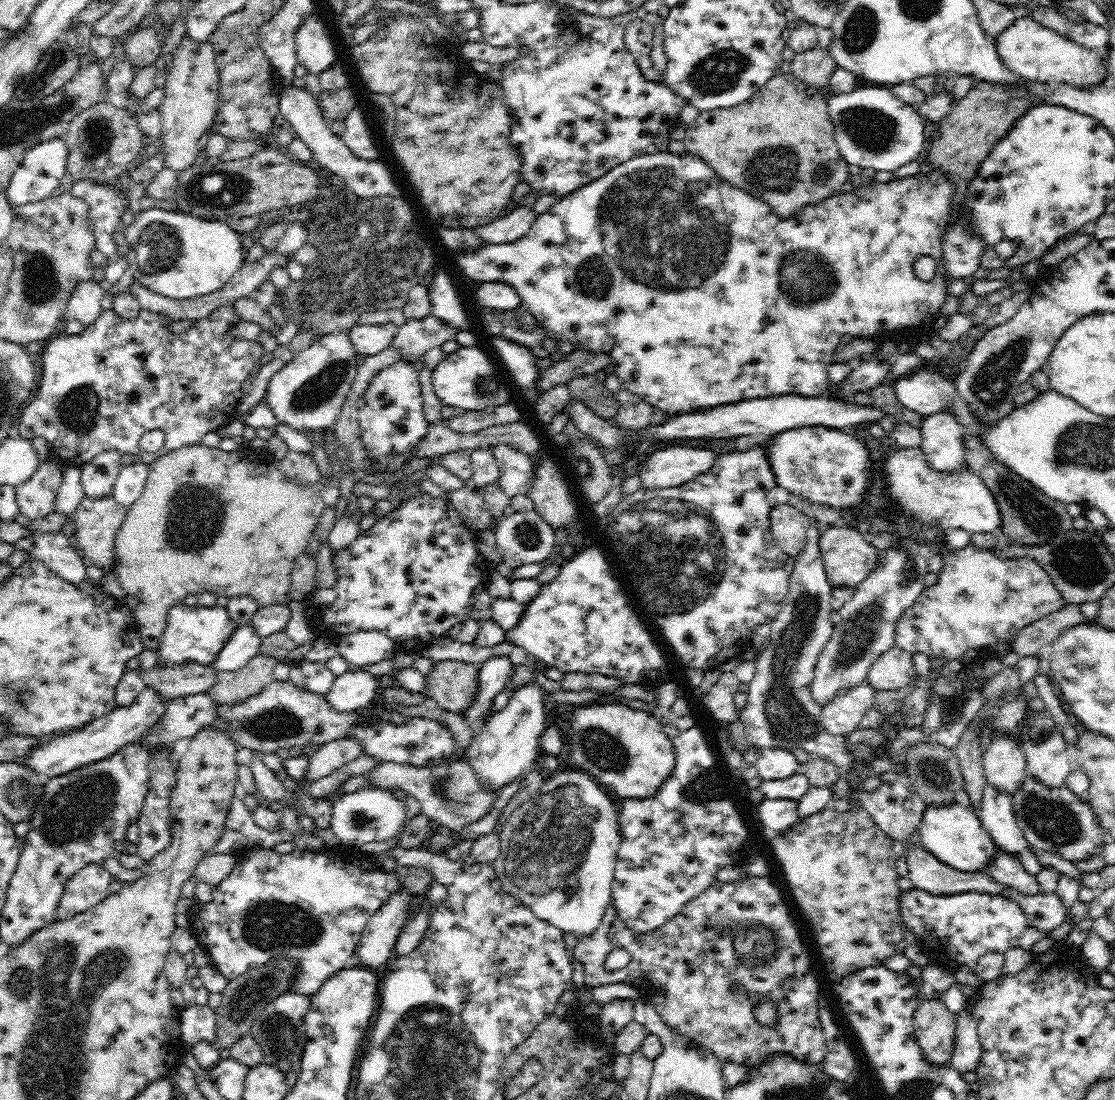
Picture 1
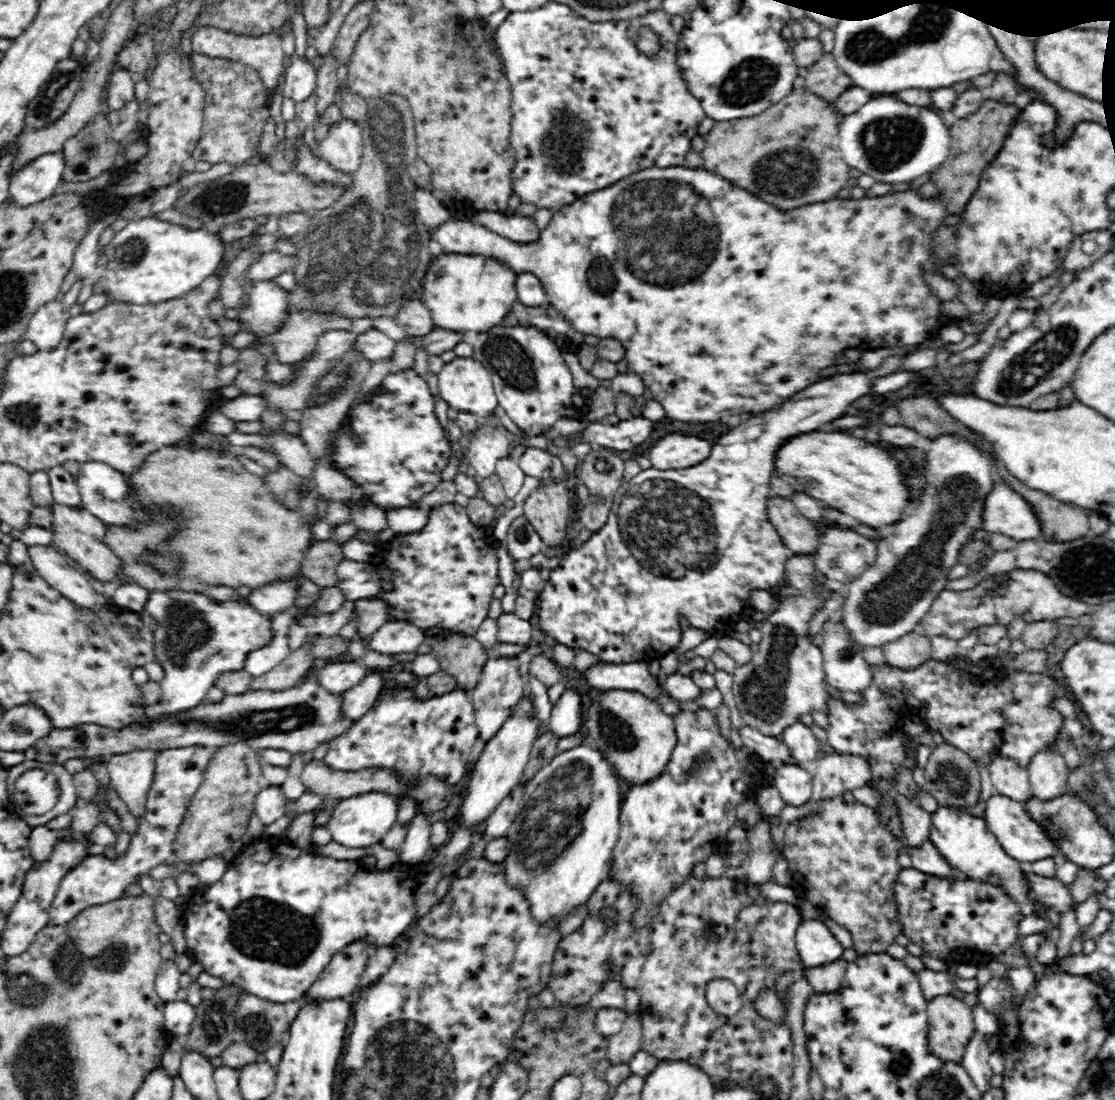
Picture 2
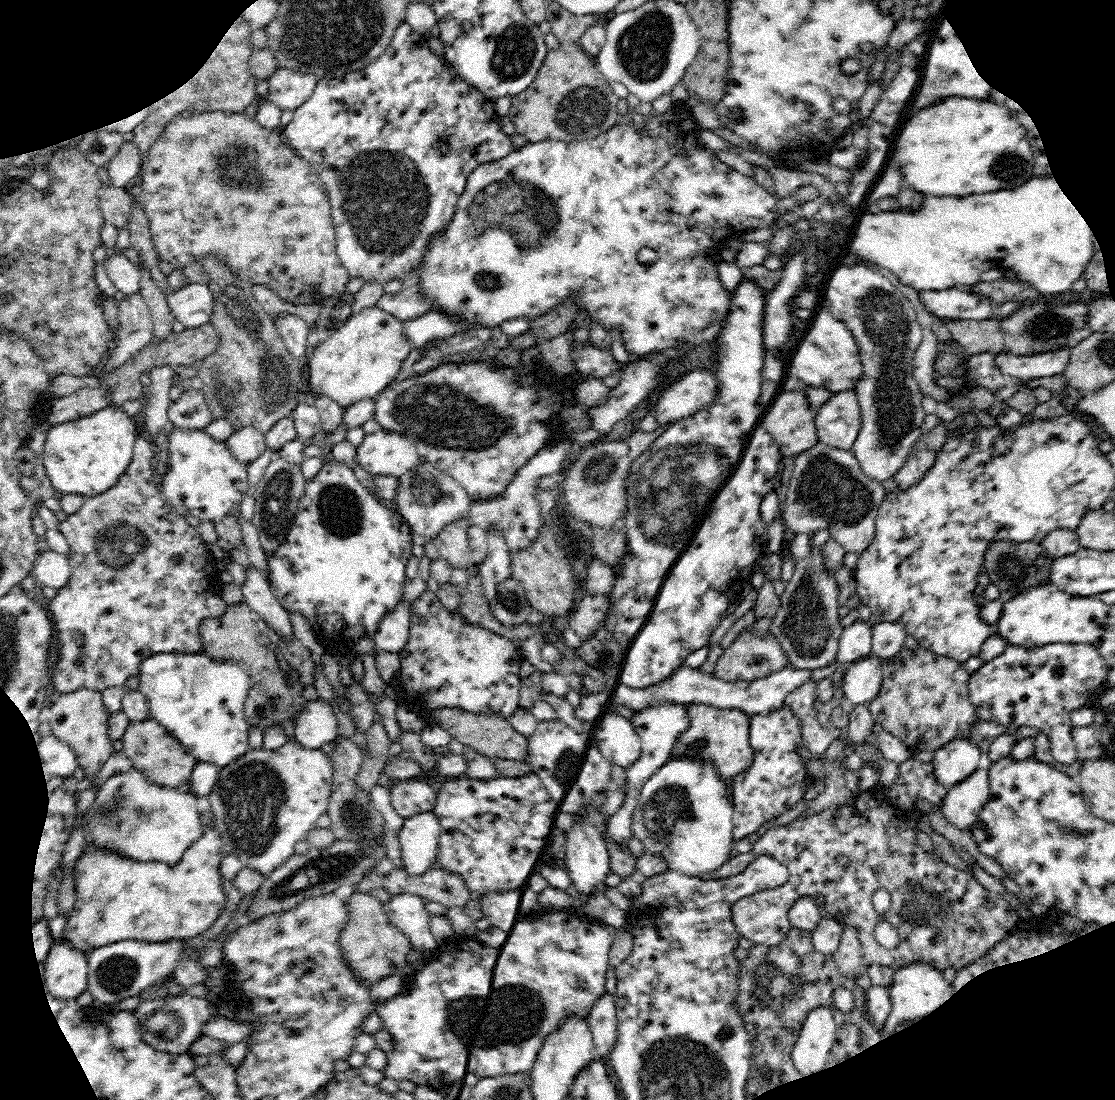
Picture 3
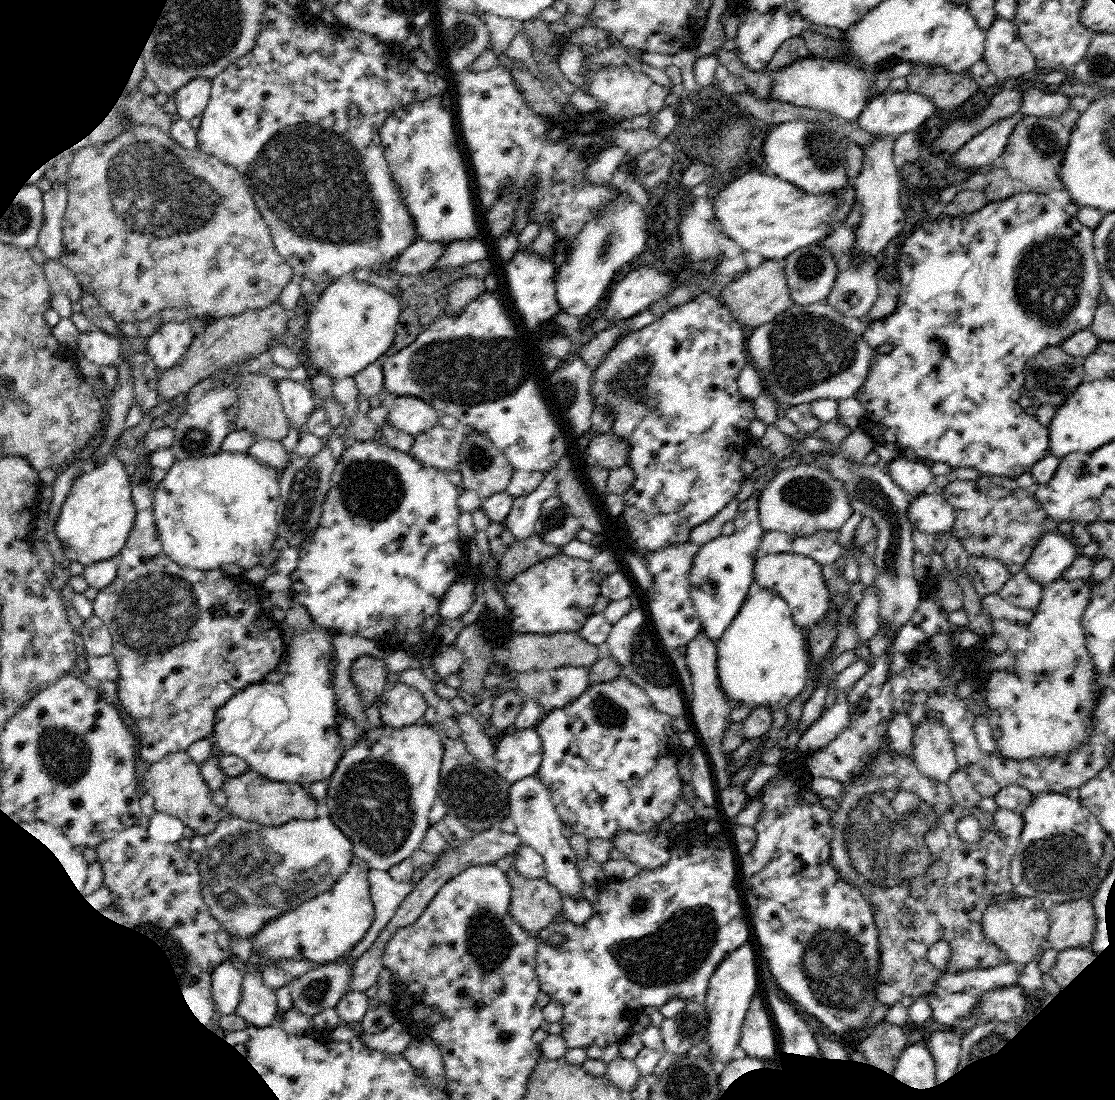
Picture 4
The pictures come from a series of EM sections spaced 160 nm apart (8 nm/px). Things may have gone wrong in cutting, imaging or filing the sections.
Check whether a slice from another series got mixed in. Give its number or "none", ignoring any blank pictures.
none

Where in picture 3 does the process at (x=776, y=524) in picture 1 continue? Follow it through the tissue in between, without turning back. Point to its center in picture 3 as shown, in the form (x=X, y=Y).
(x=789, y=416)

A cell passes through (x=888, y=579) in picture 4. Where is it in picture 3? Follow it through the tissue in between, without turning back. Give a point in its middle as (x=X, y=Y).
(x=806, y=620)

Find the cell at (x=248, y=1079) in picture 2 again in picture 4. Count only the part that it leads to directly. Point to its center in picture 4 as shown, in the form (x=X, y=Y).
(x=759, y=1038)

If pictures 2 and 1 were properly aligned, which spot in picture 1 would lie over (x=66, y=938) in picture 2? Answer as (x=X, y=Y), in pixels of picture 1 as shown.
(x=69, y=946)

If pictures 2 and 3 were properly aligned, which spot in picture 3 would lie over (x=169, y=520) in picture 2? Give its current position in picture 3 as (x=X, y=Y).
(x=216, y=691)

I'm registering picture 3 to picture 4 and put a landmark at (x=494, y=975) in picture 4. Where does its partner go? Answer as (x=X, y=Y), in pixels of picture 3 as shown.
(x=320, y=1000)

